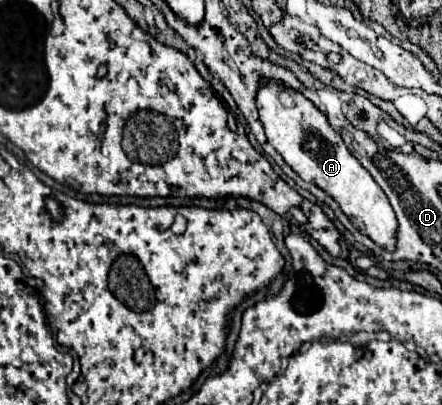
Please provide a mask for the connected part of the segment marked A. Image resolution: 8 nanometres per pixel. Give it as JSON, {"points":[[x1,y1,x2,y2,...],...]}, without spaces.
{"points":[[270,82,270,84,262,84,258,96,256,96,256,104,258,104,258,112,260,112,260,122,266,130,266,136,270,140,270,144,280,152,280,156,284,158,284,162,304,180,310,184,316,184,318,188,322,188,328,196,334,198,334,202,340,206,340,210,350,218,352,224,358,224,358,230,362,230,362,234,366,234,370,240,374,240,380,248,394,252,396,248,396,236,398,236,398,220,396,214,384,194,384,190,376,184,376,180,370,176,370,172,350,154,350,150,344,146,344,140,340,138,338,132,334,132,326,120,326,116,310,102,306,100,302,94,284,88,282,84]]}

